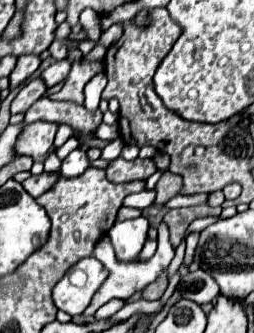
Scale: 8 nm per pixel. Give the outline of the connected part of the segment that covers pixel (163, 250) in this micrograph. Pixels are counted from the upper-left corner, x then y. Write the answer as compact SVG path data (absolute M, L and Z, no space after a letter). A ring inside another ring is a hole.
M161 223L161 225L159 225L159 245L157 245L157 251L155 251L155 255L153 255L151 259L147 259L147 261L129 261L129 263L117 261L115 255L113 255L113 247L111 247L111 243L109 243L107 239L97 243L93 255L105 265L105 269L109 271L109 277L107 277L107 281L101 285L101 291L97 293L97 299L93 299L93 303L89 303L89 307L83 311L85 317L93 317L95 311L97 311L101 305L105 305L109 299L113 299L113 297L129 299L133 293L143 291L147 285L151 285L153 279L157 279L157 277L169 267L169 263L173 261L173 257L175 257L175 247L171 245L171 241L169 241L169 237L167 237L167 227L165 227L165 223Z

